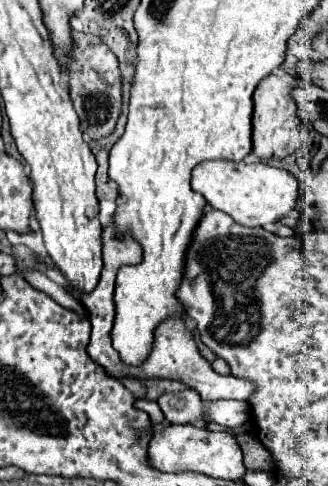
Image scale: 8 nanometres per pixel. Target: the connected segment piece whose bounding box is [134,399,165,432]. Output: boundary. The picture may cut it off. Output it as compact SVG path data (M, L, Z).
M140 399L136 400L134 406L149 414L154 432L158 431L158 429L162 429L163 425L161 425L161 423L165 417L157 402Z

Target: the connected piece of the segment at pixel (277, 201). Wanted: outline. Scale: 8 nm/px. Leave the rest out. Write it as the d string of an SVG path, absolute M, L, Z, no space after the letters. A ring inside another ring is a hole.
M204 161L192 169L192 189L198 191L208 205L228 213L236 223L246 227L264 227L276 231L276 221L288 215L298 199L300 185L296 177L284 169L264 163L232 163L232 161Z

